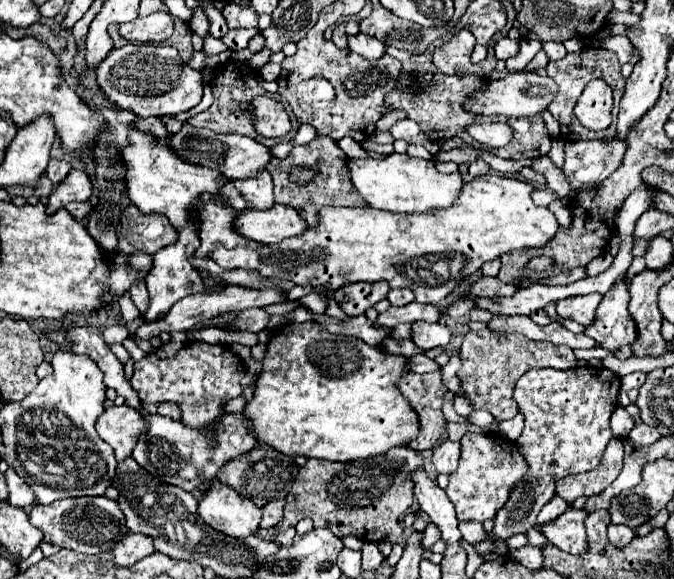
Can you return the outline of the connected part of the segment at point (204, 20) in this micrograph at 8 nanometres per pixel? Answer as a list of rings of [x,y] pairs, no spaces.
[[[201,3],[197,4],[193,12],[192,18],[190,20],[190,27],[197,35],[201,36],[202,38],[204,38],[209,32],[209,20],[203,11],[203,5]]]

